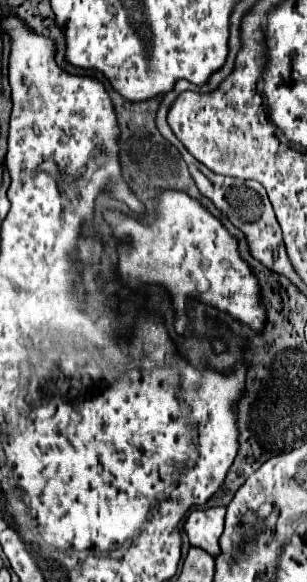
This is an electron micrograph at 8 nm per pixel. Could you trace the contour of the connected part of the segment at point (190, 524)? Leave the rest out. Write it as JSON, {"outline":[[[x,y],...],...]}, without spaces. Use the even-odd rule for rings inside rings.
{"outline":[[[213,507],[213,509],[195,509],[187,517],[183,529],[189,537],[191,547],[199,547],[211,557],[217,557],[221,553],[219,547],[219,537],[223,533],[223,523],[225,523],[225,509],[223,507]]]}

